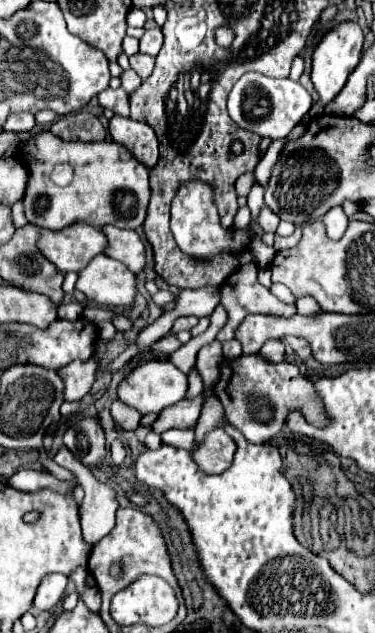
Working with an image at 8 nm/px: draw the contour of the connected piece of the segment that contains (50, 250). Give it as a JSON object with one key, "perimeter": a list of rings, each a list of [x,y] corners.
{"perimeter":[[[76,223],[62,231],[40,229],[38,247],[62,273],[78,273],[84,265],[88,265],[88,261],[92,261],[92,257],[104,253],[108,243],[100,229],[86,223]]]}

